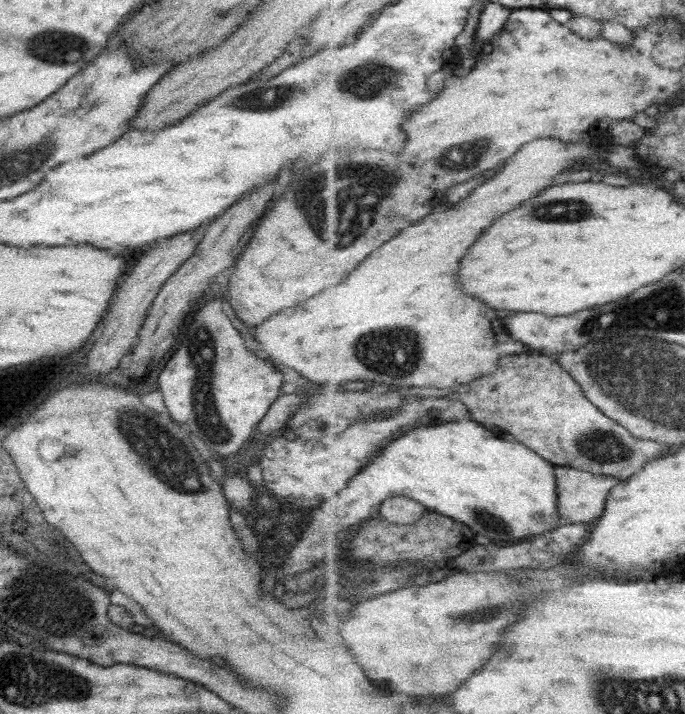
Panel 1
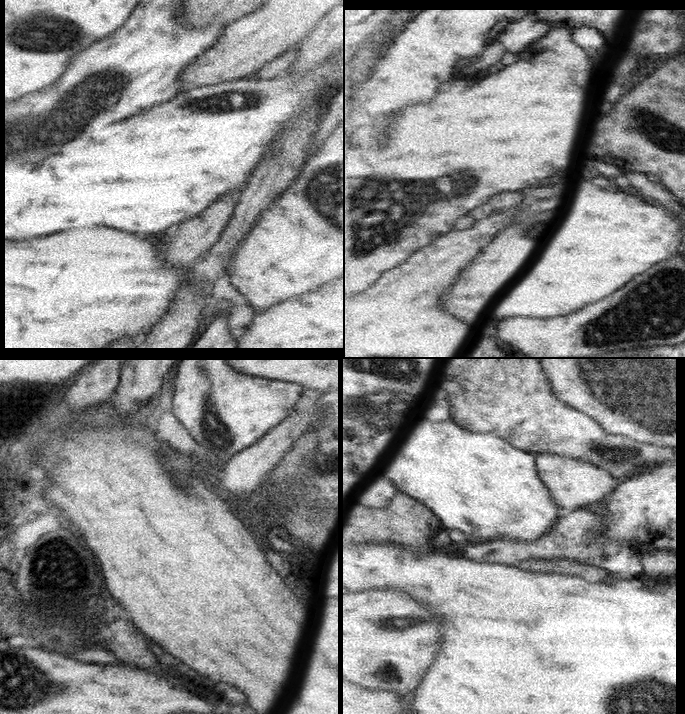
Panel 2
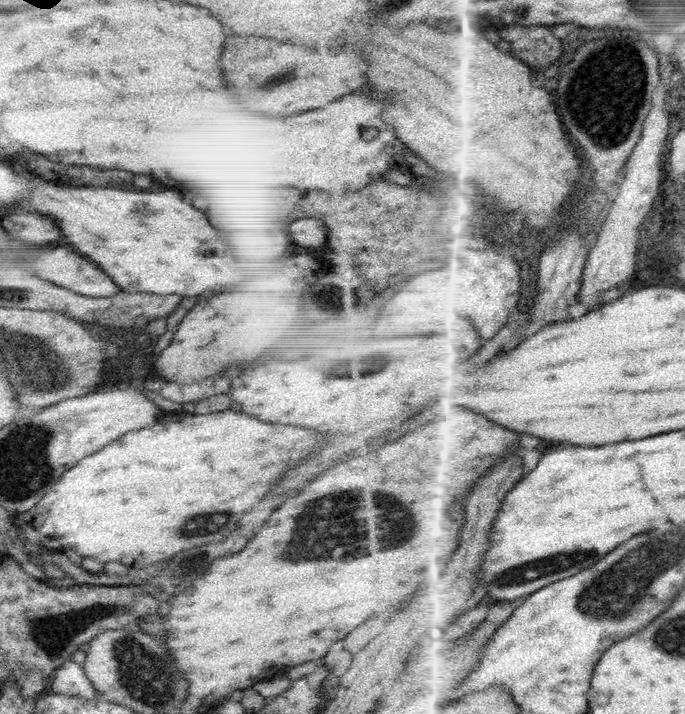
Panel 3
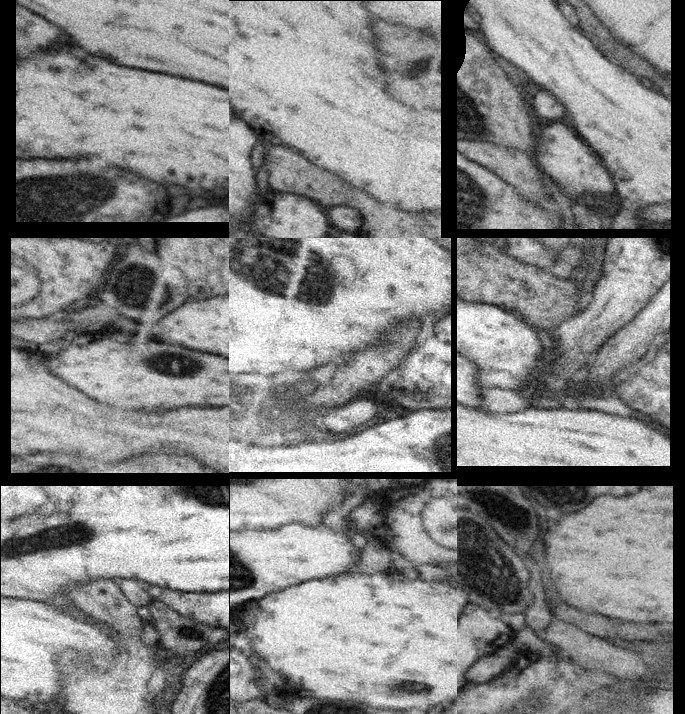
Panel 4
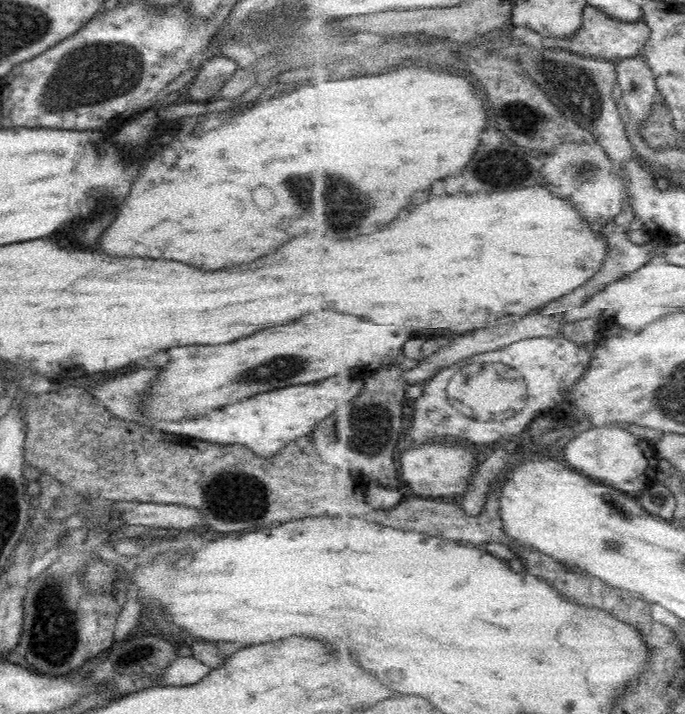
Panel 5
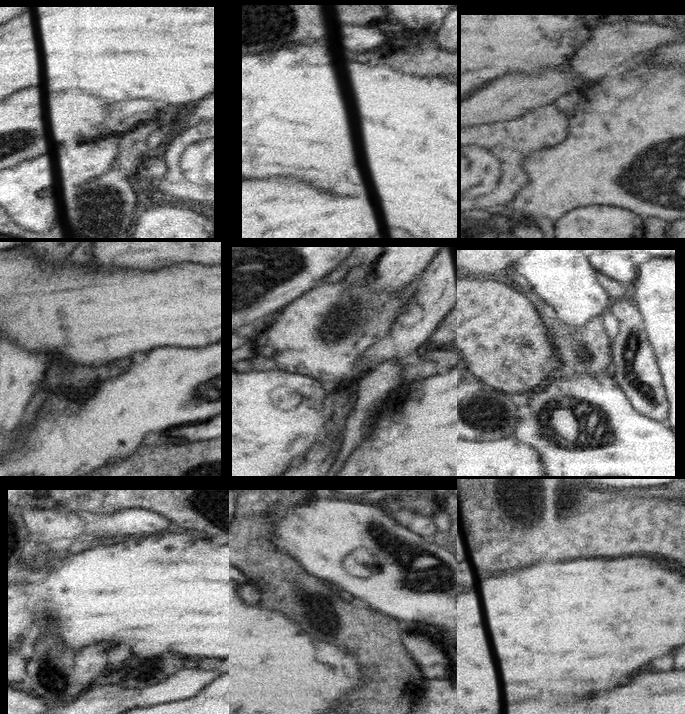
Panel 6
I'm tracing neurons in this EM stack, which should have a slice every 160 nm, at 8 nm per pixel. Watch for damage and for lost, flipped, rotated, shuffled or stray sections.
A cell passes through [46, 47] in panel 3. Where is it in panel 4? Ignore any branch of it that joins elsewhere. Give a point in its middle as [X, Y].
[284, 39]

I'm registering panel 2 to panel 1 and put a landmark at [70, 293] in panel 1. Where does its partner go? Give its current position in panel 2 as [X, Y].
[81, 286]

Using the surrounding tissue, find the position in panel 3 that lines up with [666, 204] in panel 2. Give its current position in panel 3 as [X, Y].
[21, 554]

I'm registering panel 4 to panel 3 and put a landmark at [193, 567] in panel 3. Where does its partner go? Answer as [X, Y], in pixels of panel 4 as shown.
[569, 490]

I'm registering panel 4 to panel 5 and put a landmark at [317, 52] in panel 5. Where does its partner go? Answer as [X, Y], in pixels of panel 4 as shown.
[254, 410]

